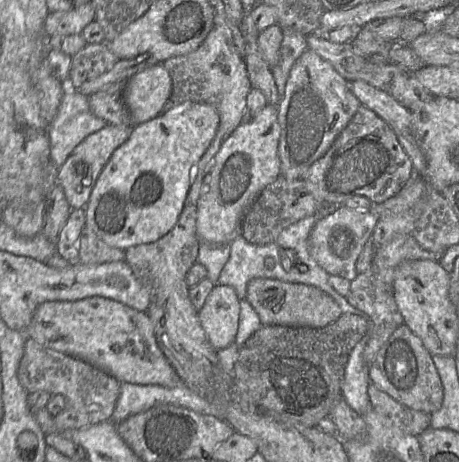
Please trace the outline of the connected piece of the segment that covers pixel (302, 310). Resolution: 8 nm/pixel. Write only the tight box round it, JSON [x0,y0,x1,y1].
[246,278,343,328]

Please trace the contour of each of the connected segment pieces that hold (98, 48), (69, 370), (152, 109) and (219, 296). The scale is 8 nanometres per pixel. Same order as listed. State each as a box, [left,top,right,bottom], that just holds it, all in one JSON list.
[[69,41,119,88],[18,338,120,431],[123,64,171,127],[198,284,240,351]]

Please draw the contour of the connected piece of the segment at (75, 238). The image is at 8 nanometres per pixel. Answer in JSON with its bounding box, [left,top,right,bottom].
[56,208,85,262]

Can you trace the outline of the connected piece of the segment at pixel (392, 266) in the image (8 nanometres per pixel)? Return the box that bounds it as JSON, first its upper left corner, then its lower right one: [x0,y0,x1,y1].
[346,234,441,365]

